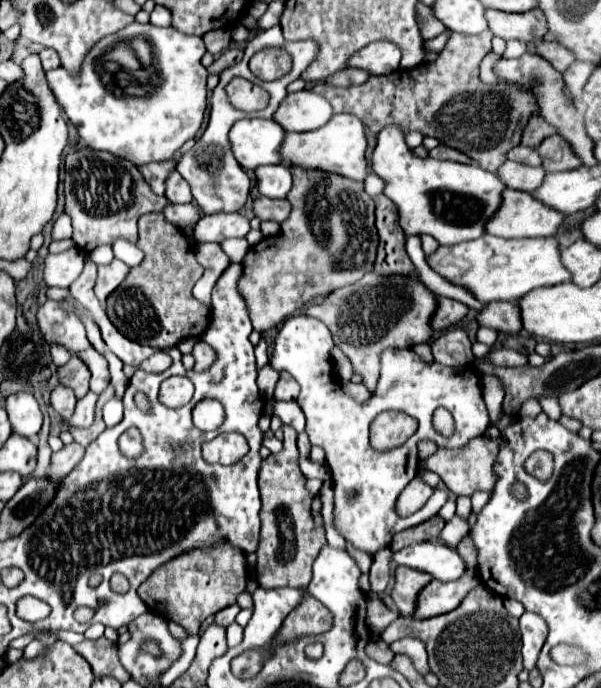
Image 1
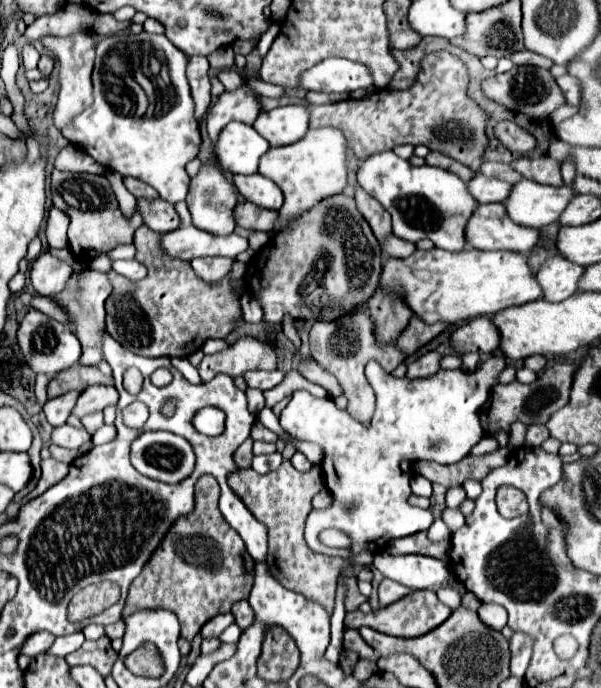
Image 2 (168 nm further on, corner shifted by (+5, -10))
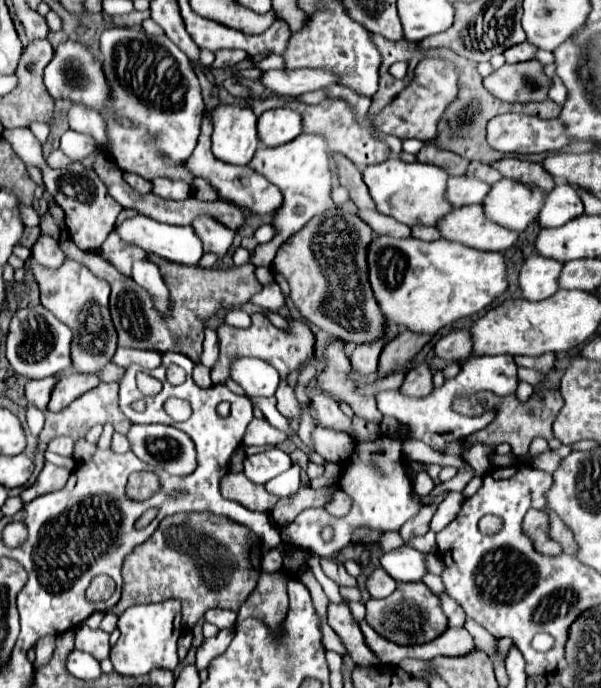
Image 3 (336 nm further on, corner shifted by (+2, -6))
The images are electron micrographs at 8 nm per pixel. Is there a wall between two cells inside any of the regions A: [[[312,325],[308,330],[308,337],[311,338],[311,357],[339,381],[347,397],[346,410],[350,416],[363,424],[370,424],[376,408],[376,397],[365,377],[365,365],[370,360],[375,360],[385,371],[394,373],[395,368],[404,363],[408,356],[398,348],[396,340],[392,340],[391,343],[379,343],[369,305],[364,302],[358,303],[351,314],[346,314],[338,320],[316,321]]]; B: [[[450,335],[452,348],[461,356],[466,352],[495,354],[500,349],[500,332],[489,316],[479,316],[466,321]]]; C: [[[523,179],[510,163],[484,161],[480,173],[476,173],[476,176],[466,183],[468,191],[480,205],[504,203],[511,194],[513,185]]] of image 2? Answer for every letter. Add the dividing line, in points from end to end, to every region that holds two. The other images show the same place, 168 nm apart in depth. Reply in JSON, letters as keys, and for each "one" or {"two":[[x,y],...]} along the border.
{"A":"one","B":"one","C":{"two":[[480,173],[499,177],[512,185]]}}

